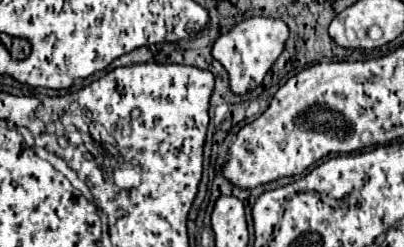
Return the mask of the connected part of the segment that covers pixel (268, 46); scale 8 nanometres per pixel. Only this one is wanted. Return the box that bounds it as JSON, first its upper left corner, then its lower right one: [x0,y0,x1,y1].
[213,17,289,95]

